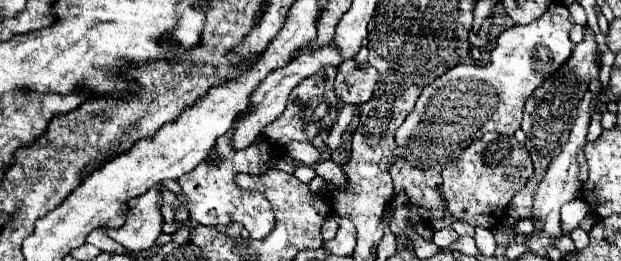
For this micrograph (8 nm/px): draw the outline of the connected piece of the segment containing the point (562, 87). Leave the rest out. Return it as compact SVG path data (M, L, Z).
M585 28L585 40L581 44L575 46L571 58L565 62L563 68L559 68L555 72L553 78L545 80L541 84L541 88L535 92L535 96L529 98L527 102L527 110L523 114L523 132L527 134L527 148L531 152L533 158L533 166L535 172L531 174L531 178L527 180L527 184L523 186L523 190L519 190L519 194L515 194L515 198L511 200L509 208L507 208L507 216L505 222L509 226L513 226L517 220L521 218L532 219L531 208L533 206L533 194L539 186L539 182L543 180L543 174L549 166L549 162L559 154L561 146L567 142L571 126L575 122L575 114L577 114L577 104L579 98L583 98L583 94L587 92L587 84L595 78L599 78L599 64L597 64L597 42L595 42L595 34L591 32L591 28Z

